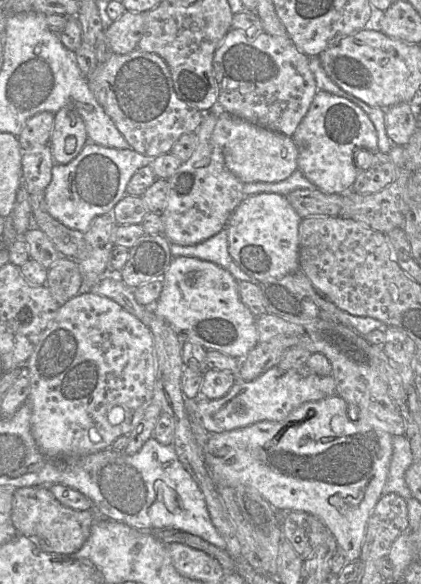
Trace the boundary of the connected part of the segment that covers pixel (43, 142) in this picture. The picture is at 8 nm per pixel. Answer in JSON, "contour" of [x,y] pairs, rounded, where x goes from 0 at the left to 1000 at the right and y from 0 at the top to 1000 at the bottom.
{"contour":[[[97,192],[69,202],[43,233],[55,260],[116,248],[126,214],[128,195],[119,192]]]}

